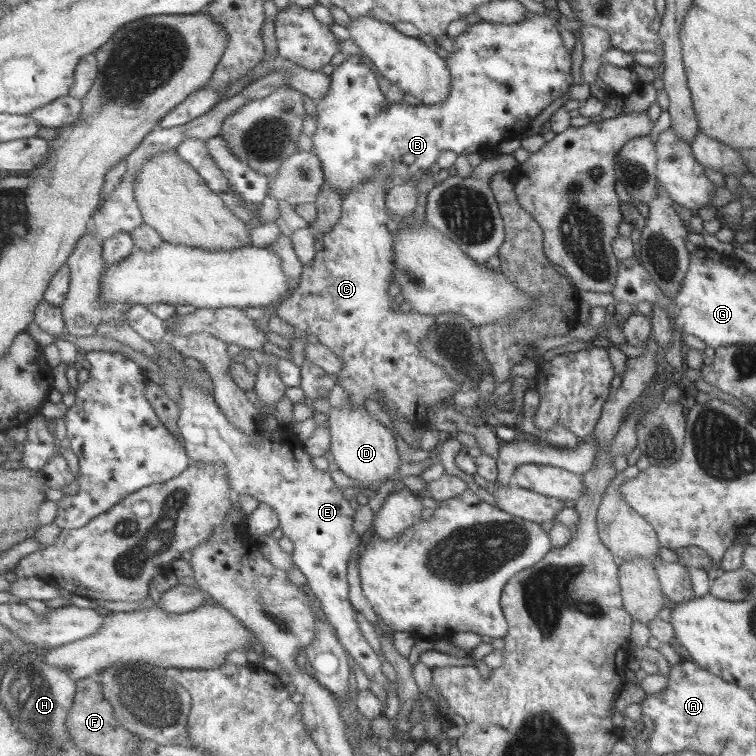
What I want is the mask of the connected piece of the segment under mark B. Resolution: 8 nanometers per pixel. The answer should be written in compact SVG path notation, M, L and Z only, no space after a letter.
M549 9L549 11L549 15L535 15L528 12L523 20L518 20L515 24L495 24L493 22L479 21L479 23L469 24L463 33L452 38L455 49L453 53L447 53L446 58L448 60L448 69L451 73L452 88L447 98L439 104L409 105L402 100L389 102L385 98L385 94L381 92L381 88L379 88L379 73L371 70L371 66L367 64L367 59L363 56L349 55L340 65L335 66L333 73L330 75L332 78L331 88L326 93L325 98L321 98L317 103L317 129L311 141L313 143L313 151L321 159L327 183L329 185L337 185L341 190L341 195L345 198L345 195L351 195L352 190L357 186L371 181L378 172L382 172L382 174L388 174L388 178L391 179L391 184L387 185L389 191L395 188L395 186L401 186L409 180L417 179L419 181L419 191L421 191L420 197L423 199L428 191L434 188L434 178L431 178L429 168L431 168L431 164L435 164L435 160L437 160L438 154L442 150L451 150L461 155L471 154L472 152L492 154L492 149L496 148L500 142L520 138L525 133L526 127L524 125L533 120L555 98L567 93L567 89L573 82L570 73L570 52L563 47L556 27L556 20L561 14L552 9Z

